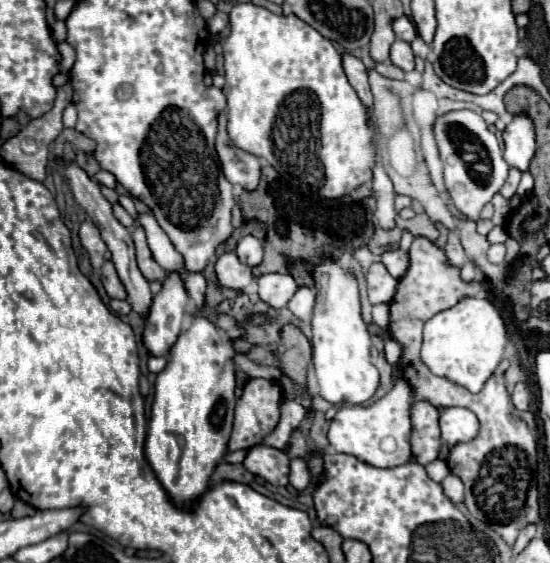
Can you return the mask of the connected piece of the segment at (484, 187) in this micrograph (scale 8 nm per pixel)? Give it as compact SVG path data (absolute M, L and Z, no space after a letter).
M455 110L437 116L433 134L443 162L443 182L453 200L453 206L469 220L479 220L481 208L501 190L509 174L509 164L503 160L497 136L489 130L481 114L473 110Z

